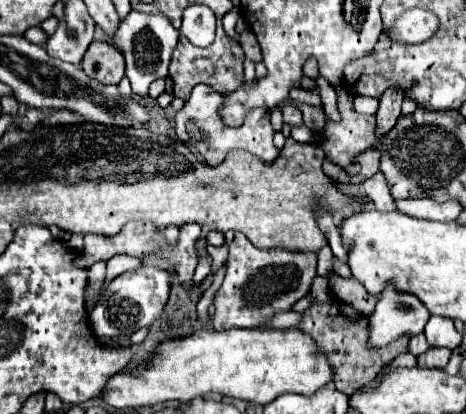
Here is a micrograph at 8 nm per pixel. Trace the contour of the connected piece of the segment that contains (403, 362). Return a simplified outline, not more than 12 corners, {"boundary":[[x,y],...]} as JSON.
{"boundary":[[404,353],[384,367],[378,377],[386,375],[390,369],[416,367],[418,359],[412,353]]}

